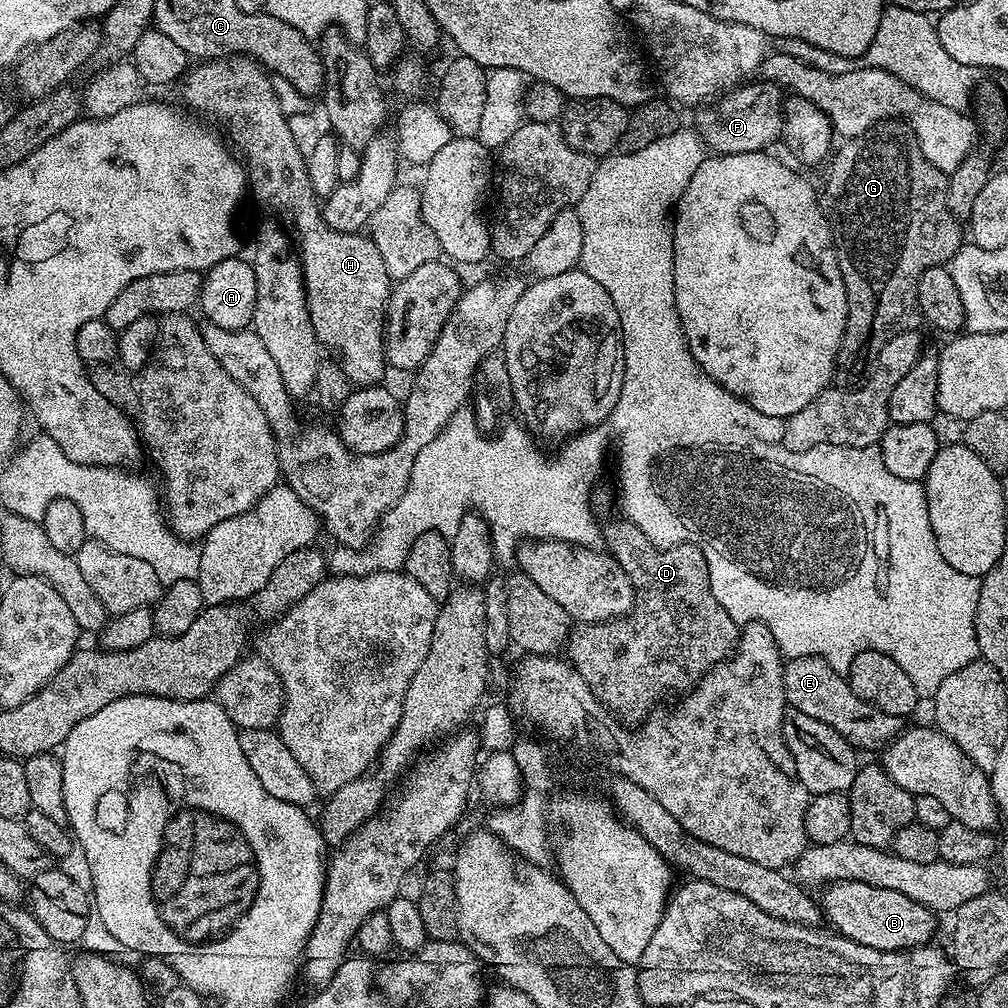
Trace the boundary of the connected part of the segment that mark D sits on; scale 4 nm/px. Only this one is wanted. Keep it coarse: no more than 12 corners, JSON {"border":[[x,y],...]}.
{"border":[[606,528],[627,616],[566,656],[613,716],[643,721],[727,660],[741,629],[697,544]]}

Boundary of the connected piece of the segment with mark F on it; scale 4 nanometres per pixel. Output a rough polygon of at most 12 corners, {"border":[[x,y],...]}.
{"border":[[741,83],[695,109],[721,156],[771,149],[785,113],[775,83]]}

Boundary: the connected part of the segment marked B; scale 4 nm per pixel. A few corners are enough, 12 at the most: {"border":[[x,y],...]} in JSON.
{"border":[[840,880],[822,916],[883,952],[929,943],[937,913],[898,890]]}

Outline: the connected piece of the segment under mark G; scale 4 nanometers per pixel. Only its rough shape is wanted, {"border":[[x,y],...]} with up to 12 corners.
{"border":[[845,139],[824,216],[848,295],[837,369],[921,327],[920,275],[966,240],[948,176]]}

